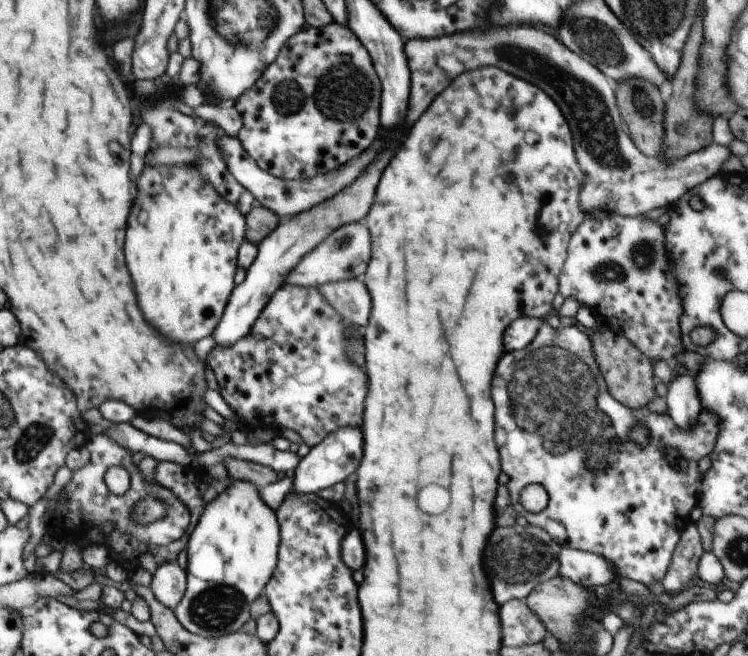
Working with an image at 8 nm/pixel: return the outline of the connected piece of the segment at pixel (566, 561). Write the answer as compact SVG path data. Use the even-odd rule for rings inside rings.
M564 548L558 558L560 576L569 578L585 588L608 588L608 584L618 577L614 564L593 552Z

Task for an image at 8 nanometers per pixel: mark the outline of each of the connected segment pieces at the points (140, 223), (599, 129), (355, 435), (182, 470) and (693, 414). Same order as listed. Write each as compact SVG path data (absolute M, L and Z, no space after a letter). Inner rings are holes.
M145 164L136 190L138 194L126 226L124 254L136 286L138 304L142 306L144 318L162 332L162 336L192 347L198 340L213 334L236 286L234 274L239 267L239 246L245 241L245 214L223 199L194 164Z
M496 26L488 30L476 28L442 38L408 40L406 56L408 68L412 72L410 112L406 118L408 128L422 116L430 102L446 86L450 86L450 82L458 74L480 66L492 64L496 68L502 68L550 96L565 115L572 131L575 155L585 176L584 185L580 189L579 205L586 215L594 208L606 206L610 213L642 217L646 212L672 205L695 186L720 174L722 164L732 154L728 147L714 142L674 162L642 154L624 130L614 95L615 88L610 78L586 58L581 58L579 54L560 44L552 34L536 30L532 26Z
M342 427L330 433L320 444L313 446L308 454L299 460L293 477L293 490L302 494L317 493L338 482L345 482L354 476L362 460L362 432L360 428Z
M158 461L154 473L155 482L172 492L189 510L192 526L198 524L204 507L219 493L212 484L209 469L202 466Z
M690 371L675 375L671 380L667 395L667 413L683 429L693 427L701 409L701 400L695 376Z

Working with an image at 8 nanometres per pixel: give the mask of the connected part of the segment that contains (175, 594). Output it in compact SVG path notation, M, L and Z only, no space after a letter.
M177 562L161 564L153 574L149 587L164 606L174 610L184 596L187 587L187 571L183 570Z

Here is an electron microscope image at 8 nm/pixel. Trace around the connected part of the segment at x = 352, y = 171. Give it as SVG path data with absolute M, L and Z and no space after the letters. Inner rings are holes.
M217 128L208 141L212 141L218 146L219 150L222 150L228 170L246 190L249 190L254 195L256 200L261 202L262 206L275 212L280 218L289 218L315 207L317 204L338 194L343 188L346 188L377 157L385 139L382 134L379 134L369 149L346 162L345 165L339 166L333 171L328 171L326 174L319 174L301 181L287 181L273 177L269 172L263 171L244 150L238 138L232 138L226 134L218 136ZM217 139L219 140L218 143L216 142Z

